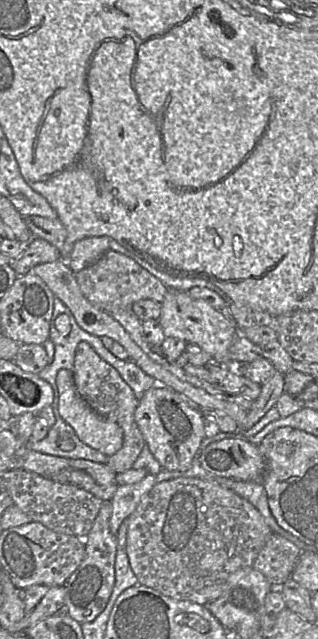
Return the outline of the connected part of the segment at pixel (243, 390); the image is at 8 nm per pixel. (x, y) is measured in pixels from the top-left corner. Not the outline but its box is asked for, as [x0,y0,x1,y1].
[203,362,261,401]

